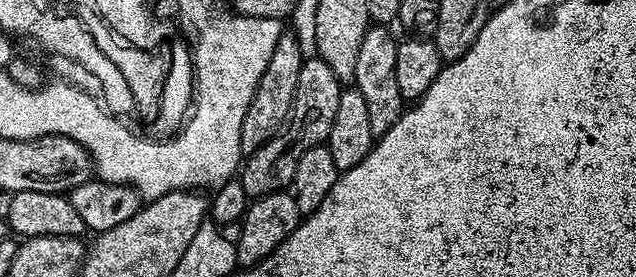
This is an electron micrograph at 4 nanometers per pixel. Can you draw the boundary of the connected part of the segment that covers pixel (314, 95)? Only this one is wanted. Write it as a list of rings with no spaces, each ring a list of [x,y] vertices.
[[[315,55],[303,60],[300,80],[296,82],[296,95],[292,99],[290,118],[271,141],[249,154],[240,166],[240,180],[251,199],[285,190],[293,182],[300,155],[304,155],[308,147],[323,144],[332,131],[332,119],[336,119],[336,103],[340,103],[342,90],[338,76],[321,57]]]

